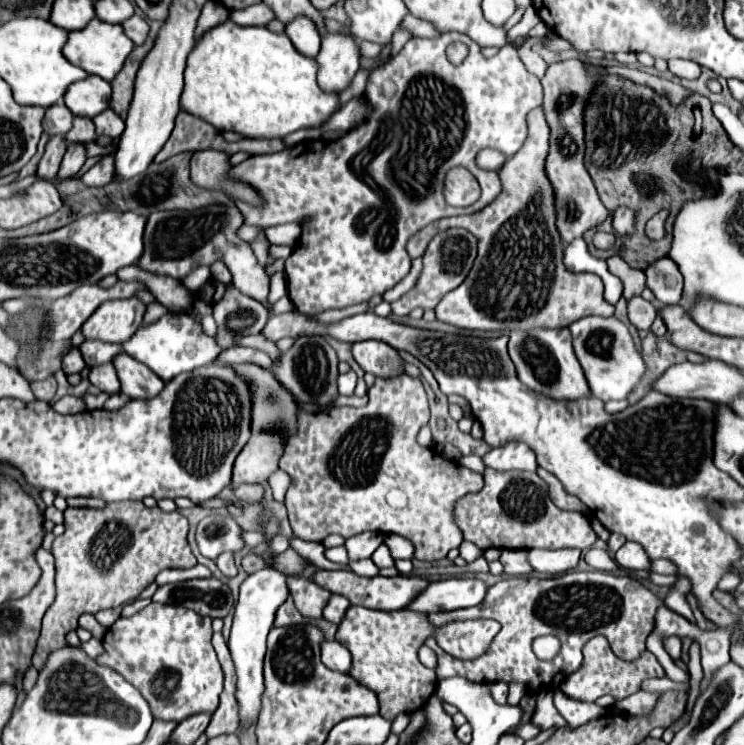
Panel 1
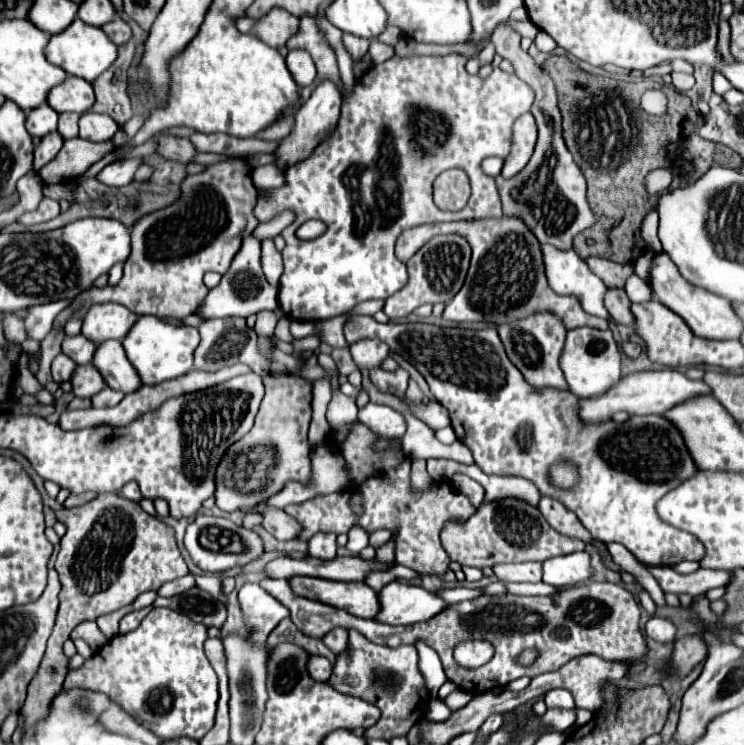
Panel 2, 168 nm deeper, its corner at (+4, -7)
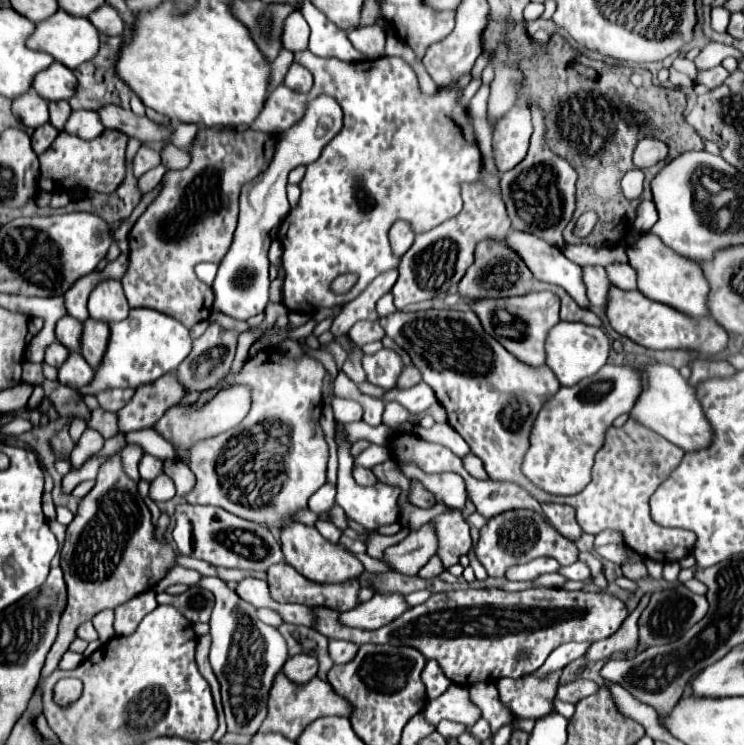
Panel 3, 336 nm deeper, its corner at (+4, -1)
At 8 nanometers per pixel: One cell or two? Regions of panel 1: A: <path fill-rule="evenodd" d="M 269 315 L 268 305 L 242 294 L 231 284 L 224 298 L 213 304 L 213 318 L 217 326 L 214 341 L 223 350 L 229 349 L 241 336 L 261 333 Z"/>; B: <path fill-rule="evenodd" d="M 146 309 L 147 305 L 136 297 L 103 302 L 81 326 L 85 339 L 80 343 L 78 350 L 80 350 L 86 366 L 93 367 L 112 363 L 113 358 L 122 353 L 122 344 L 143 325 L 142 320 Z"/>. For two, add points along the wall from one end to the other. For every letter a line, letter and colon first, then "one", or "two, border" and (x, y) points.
A: one
B: two, border (85, 339), (92, 338), (121, 345)

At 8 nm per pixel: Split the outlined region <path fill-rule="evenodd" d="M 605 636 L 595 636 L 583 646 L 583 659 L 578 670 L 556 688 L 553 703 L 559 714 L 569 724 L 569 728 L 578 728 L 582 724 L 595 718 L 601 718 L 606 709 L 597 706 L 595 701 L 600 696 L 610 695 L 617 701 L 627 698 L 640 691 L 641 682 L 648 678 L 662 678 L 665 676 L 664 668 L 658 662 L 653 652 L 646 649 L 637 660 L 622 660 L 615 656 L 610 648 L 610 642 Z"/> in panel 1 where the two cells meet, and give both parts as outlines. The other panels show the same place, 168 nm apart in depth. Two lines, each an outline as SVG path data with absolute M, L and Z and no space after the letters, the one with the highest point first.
M595 636L589 642L586 642L582 650L583 659L580 667L558 687L563 694L583 702L595 702L600 696L606 694L620 701L639 692L642 681L648 678L662 678L662 676L665 676L664 668L662 668L653 652L646 649L637 660L622 660L615 656L610 648L610 642L607 640L605 636Z
M556 688L553 703L559 714L569 724L569 728L578 728L590 720L601 718L606 711L604 707L597 706L595 702L583 702L569 698L569 695L563 694L559 688Z

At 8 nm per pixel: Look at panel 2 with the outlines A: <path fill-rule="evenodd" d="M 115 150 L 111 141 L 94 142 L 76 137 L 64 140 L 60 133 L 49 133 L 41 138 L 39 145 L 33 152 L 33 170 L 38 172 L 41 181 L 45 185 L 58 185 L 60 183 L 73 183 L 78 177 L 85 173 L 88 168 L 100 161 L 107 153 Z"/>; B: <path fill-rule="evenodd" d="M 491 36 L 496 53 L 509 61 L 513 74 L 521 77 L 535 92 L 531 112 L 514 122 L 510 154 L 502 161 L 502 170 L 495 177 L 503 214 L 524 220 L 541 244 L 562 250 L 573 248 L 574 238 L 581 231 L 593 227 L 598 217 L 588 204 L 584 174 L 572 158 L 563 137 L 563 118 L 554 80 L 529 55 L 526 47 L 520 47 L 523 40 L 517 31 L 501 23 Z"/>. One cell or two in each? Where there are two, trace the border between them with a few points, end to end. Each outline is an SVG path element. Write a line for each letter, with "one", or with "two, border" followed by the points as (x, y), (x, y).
A: two, border (65, 140), (57, 154), (36, 171)
B: two, border (531, 112), (537, 131), (533, 152), (519, 172), (510, 178), (499, 176)

